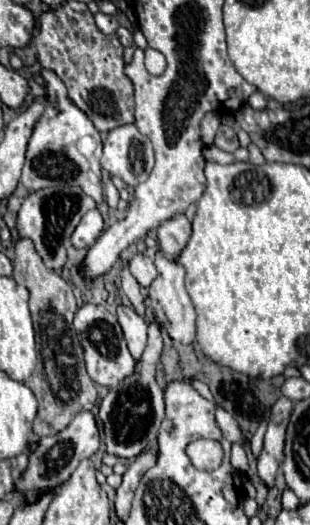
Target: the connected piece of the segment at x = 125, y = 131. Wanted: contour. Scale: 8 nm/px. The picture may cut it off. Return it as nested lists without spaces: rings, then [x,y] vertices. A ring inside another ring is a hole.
[[[124,124],[114,128],[108,138],[104,140],[104,156],[102,156],[102,168],[108,170],[112,176],[120,176],[128,186],[136,186],[142,180],[148,178],[150,170],[154,166],[154,152],[152,152],[152,144],[146,136],[142,136],[138,132],[138,128],[134,124]],[[138,140],[142,146],[146,146],[146,168],[142,170],[142,174],[136,174],[132,168],[132,162],[128,158],[130,154],[130,146],[132,142]]]

